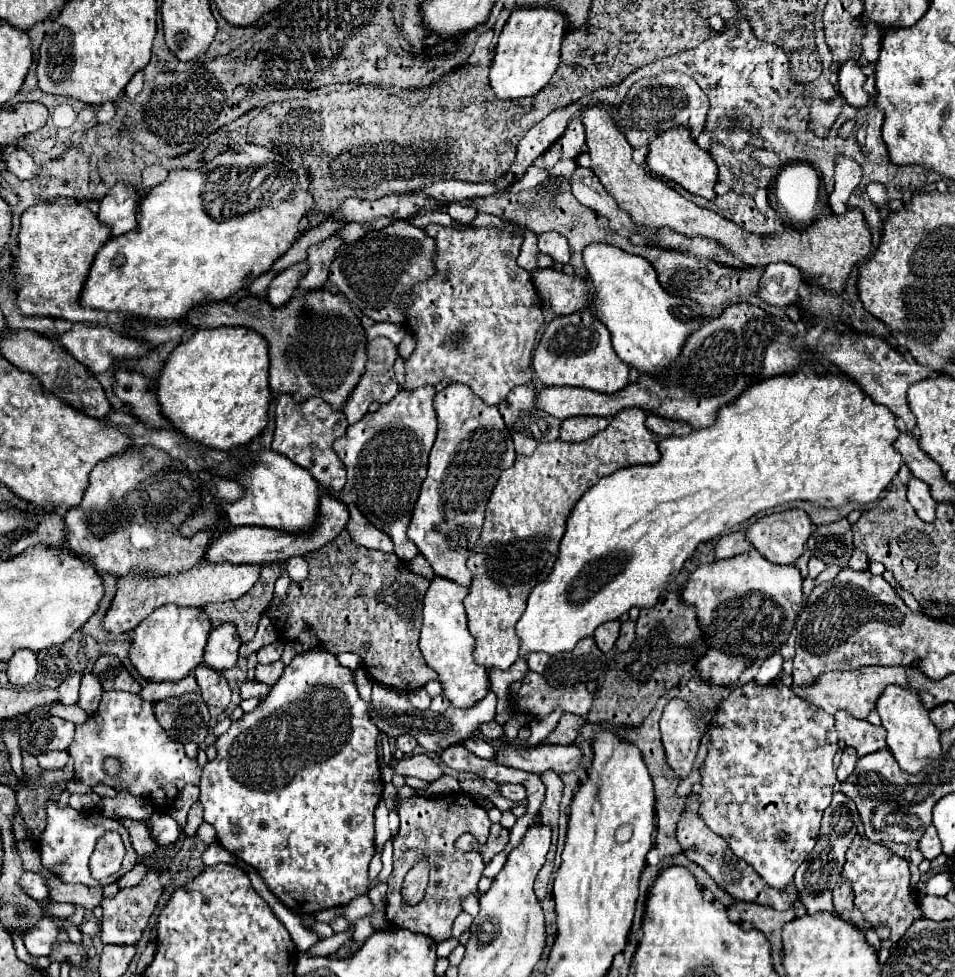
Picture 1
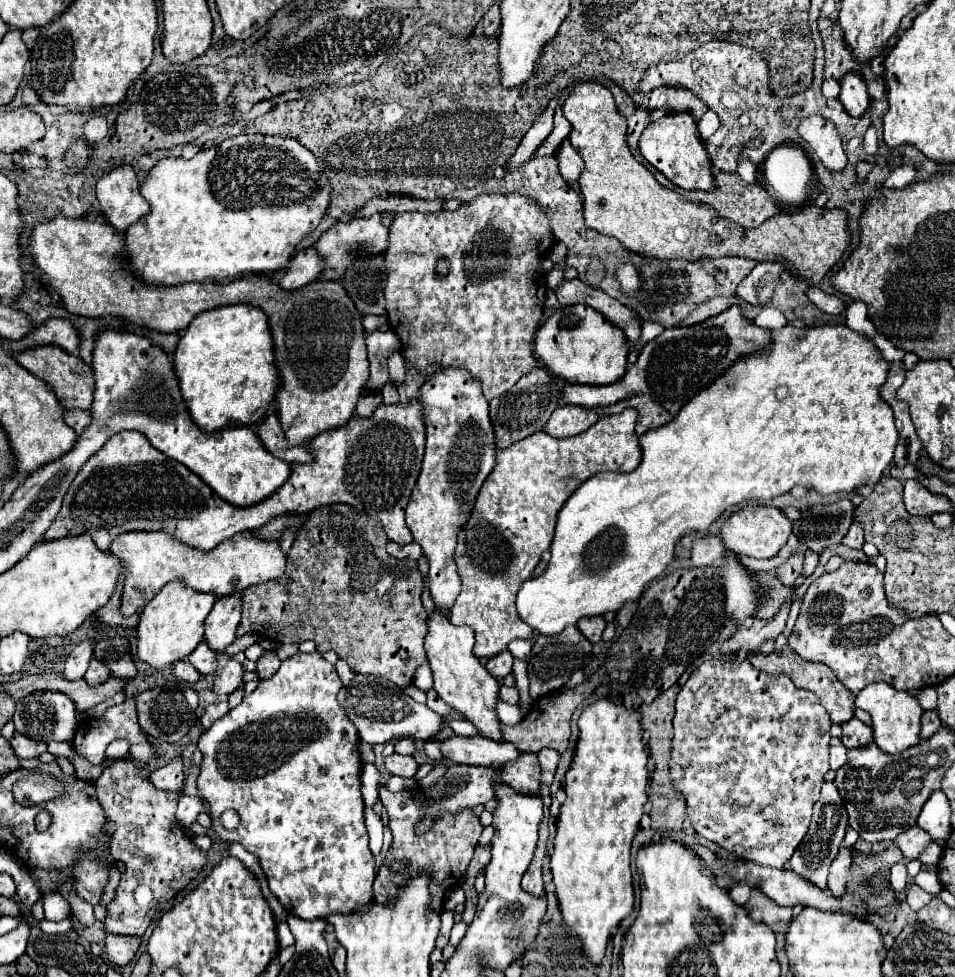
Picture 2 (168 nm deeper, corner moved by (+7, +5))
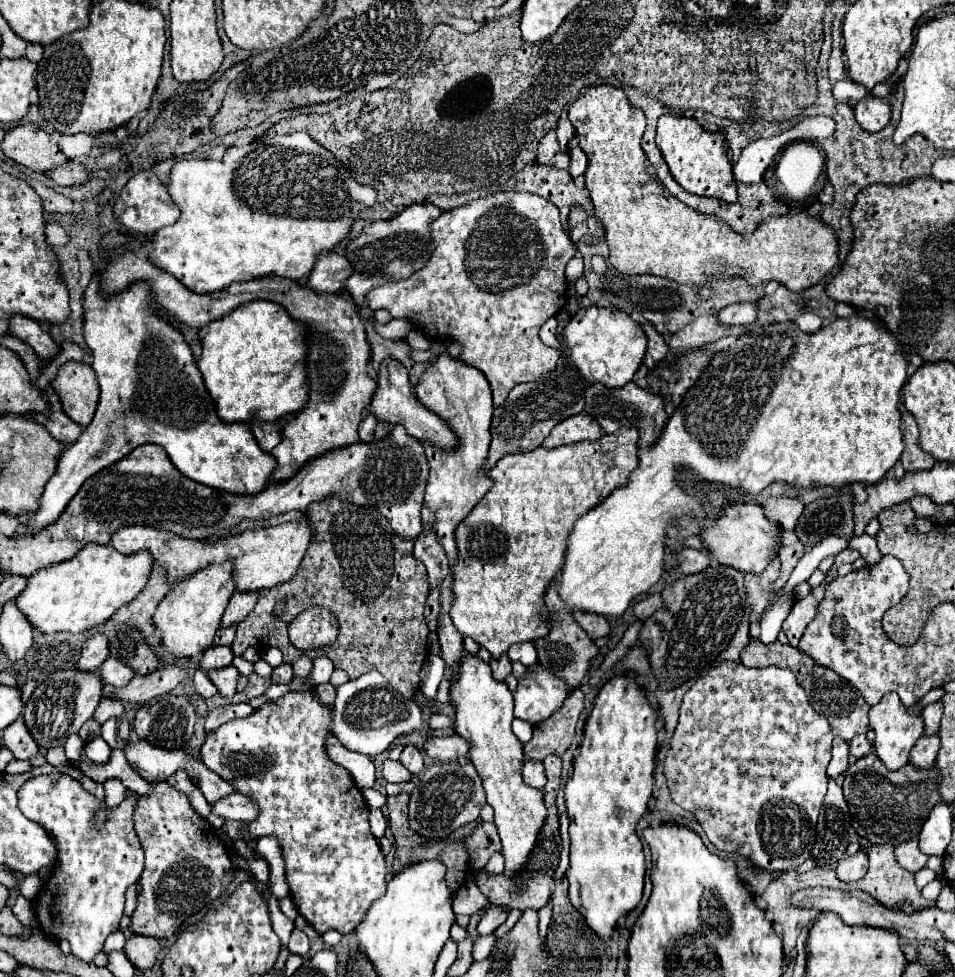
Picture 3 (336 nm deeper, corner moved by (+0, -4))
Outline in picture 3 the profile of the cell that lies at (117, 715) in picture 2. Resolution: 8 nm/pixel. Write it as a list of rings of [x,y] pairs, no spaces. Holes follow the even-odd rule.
[[[97,736],[89,742],[85,742],[85,756],[95,764],[105,764],[111,756],[111,748],[101,736]]]

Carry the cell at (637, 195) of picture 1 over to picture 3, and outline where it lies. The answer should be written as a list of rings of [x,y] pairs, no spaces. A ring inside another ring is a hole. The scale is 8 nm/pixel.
[[[601,84],[601,86],[595,86],[591,90],[587,90],[571,108],[569,108],[569,120],[571,124],[575,126],[577,130],[577,136],[579,136],[579,146],[583,148],[583,152],[587,154],[589,158],[589,168],[585,172],[585,188],[589,190],[591,194],[591,202],[595,206],[595,216],[597,220],[603,224],[605,228],[605,240],[609,244],[609,262],[623,274],[655,274],[655,276],[665,276],[669,280],[675,280],[675,282],[693,282],[693,284],[703,284],[703,282],[711,282],[715,278],[721,278],[721,276],[745,276],[749,284],[761,284],[761,282],[769,282],[769,280],[777,280],[781,282],[783,286],[787,286],[791,292],[803,292],[815,284],[819,284],[829,272],[831,268],[839,262],[839,242],[837,242],[837,236],[835,232],[831,230],[831,226],[827,226],[819,216],[811,216],[803,210],[795,212],[795,214],[787,214],[787,216],[771,216],[765,220],[765,224],[761,224],[753,234],[737,234],[733,228],[729,228],[729,224],[721,222],[721,220],[713,220],[711,216],[707,214],[701,214],[701,212],[695,212],[693,208],[685,206],[681,200],[677,200],[675,196],[669,196],[667,188],[657,180],[655,172],[653,172],[653,164],[649,164],[643,148],[641,148],[641,138],[643,138],[643,132],[645,132],[645,116],[639,108],[633,108],[629,104],[629,100],[625,98],[625,92],[615,88],[615,86],[609,86],[609,84]]]

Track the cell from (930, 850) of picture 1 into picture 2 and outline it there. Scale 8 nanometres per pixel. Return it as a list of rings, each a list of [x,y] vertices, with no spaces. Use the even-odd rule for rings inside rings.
[[[910,827],[904,833],[900,833],[896,837],[896,845],[902,851],[902,855],[912,861],[918,859],[918,855],[932,843],[932,839],[926,835],[926,831],[922,831],[920,827]]]

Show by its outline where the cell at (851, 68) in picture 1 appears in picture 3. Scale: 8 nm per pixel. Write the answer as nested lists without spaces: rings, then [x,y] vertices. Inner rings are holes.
[[[867,94],[865,98],[861,98],[855,104],[853,112],[855,112],[859,126],[867,132],[877,132],[877,130],[885,128],[889,118],[891,118],[889,104],[883,98],[877,98],[873,94]]]

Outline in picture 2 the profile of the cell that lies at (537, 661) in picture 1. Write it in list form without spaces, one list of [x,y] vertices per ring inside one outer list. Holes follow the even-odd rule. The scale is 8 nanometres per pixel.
[[[514,639],[514,641],[510,641],[510,647],[508,647],[508,651],[516,659],[522,659],[522,661],[530,659],[530,649],[532,649],[532,641],[530,639]]]

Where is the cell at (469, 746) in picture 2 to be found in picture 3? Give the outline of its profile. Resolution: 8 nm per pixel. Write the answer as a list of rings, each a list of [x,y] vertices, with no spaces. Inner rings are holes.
[[[453,734],[449,738],[431,738],[431,740],[427,740],[425,750],[427,750],[427,756],[431,756],[437,762],[459,760],[459,758],[467,758],[469,760],[471,744],[465,742],[461,736]]]

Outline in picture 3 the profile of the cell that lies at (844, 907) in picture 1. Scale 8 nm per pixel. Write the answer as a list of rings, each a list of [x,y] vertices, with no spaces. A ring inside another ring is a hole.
[[[863,850],[843,858],[837,866],[837,878],[841,882],[857,882],[865,876],[865,872],[867,872],[867,854]]]

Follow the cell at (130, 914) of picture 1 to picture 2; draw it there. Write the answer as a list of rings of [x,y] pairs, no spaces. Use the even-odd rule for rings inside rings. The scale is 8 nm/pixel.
[[[116,759],[112,765],[108,765],[98,781],[94,783],[98,791],[100,805],[106,815],[106,825],[102,831],[110,835],[110,855],[116,861],[124,861],[124,873],[118,885],[116,899],[108,905],[108,917],[104,921],[106,931],[114,935],[144,935],[144,931],[150,927],[152,919],[158,917],[160,911],[174,899],[180,891],[188,887],[192,879],[198,877],[200,869],[208,865],[208,857],[204,851],[200,851],[192,839],[188,837],[186,829],[176,821],[176,805],[180,793],[176,791],[160,791],[150,783],[150,769],[136,759]]]

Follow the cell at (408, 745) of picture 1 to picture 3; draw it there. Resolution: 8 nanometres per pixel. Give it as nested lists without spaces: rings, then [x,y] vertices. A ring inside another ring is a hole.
[[[405,746],[403,754],[401,754],[401,764],[403,764],[409,772],[413,772],[413,774],[421,772],[421,770],[423,770],[423,758],[421,758],[419,748],[415,748],[415,746]]]

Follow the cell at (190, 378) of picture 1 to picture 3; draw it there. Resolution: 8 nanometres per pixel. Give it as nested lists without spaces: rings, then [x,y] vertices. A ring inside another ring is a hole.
[[[249,302],[233,310],[221,320],[211,322],[201,338],[203,352],[197,360],[197,368],[205,380],[205,388],[217,406],[217,416],[229,422],[247,422],[247,424],[265,424],[281,418],[283,414],[297,412],[307,402],[307,388],[303,386],[305,380],[305,344],[301,334],[305,328],[295,322],[283,306],[273,302]]]

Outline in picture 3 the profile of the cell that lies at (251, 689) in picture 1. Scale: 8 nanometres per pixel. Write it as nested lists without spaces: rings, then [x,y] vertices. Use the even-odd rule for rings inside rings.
[[[227,666],[227,668],[219,668],[219,670],[211,670],[209,680],[217,686],[219,694],[225,698],[233,698],[237,692],[237,680],[239,680],[239,670],[235,666]]]

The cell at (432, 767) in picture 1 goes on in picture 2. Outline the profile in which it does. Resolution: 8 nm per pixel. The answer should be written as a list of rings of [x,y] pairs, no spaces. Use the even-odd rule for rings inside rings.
[[[390,755],[384,759],[384,767],[390,775],[398,775],[398,777],[412,777],[418,769],[418,763],[414,757],[404,757],[404,755]]]

